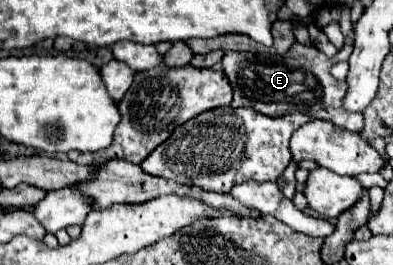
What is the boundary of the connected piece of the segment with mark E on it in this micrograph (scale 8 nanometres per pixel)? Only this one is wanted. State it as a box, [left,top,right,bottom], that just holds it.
[223,40,363,132]

